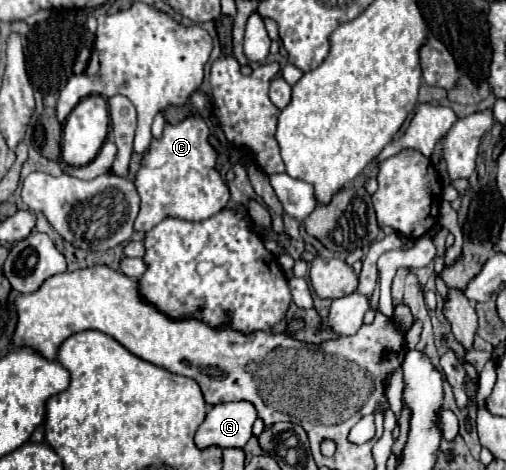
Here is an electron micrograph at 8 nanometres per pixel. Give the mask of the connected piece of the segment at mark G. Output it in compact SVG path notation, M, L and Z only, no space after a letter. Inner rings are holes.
M228 402L216 404L208 408L206 420L200 424L194 442L200 450L218 446L218 448L244 448L244 444L252 438L252 424L256 420L256 408L250 402Z

